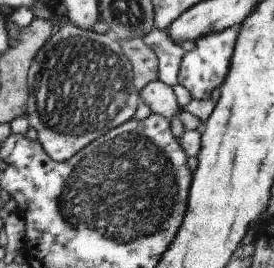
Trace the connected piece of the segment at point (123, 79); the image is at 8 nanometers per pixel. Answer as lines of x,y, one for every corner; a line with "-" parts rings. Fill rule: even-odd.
65,22
43,43
26,72
27,100
23,116
36,132
36,141
55,162
63,162
108,130
133,118
138,94
132,83
131,65
110,33
98,34

